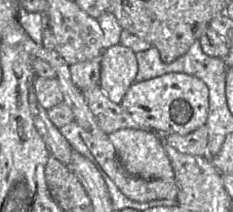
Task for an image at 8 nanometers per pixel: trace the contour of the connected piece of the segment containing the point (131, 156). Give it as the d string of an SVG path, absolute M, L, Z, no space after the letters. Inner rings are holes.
M123 128L108 137L119 162L129 174L146 180L174 178L170 160L152 132Z

